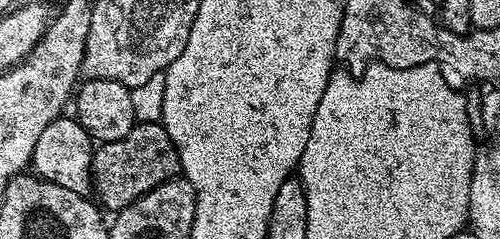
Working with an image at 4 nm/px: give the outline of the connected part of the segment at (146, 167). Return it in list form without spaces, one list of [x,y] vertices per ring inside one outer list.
[[[161,121],[138,122],[128,136],[115,142],[103,142],[96,150],[96,170],[102,173],[102,182],[106,185],[105,209],[110,212],[122,210],[128,203],[152,192],[154,186],[179,177],[181,168],[176,148]]]

